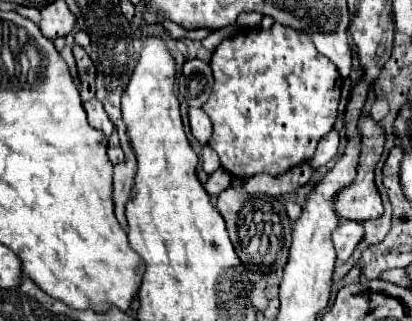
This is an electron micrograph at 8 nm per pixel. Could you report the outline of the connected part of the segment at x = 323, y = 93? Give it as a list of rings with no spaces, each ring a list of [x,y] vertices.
[[[282,24],[272,28],[238,28],[250,30],[240,32],[236,38],[224,38],[218,48],[212,52],[210,68],[214,74],[214,88],[208,102],[202,106],[214,124],[214,134],[210,146],[220,156],[222,168],[234,178],[250,178],[254,174],[280,176],[290,168],[312,158],[320,138],[334,128],[340,104],[340,86],[342,78],[334,62],[322,56],[314,42]]]

